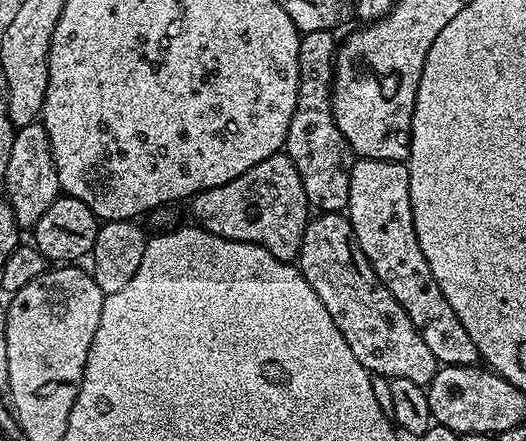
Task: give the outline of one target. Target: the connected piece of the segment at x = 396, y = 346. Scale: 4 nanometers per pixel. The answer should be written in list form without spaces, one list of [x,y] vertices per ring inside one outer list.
[[[324,212],[316,217],[316,220],[314,217],[307,221],[307,229],[301,238],[297,267],[305,282],[313,286],[313,294],[317,294],[317,298],[321,298],[325,305],[325,310],[329,310],[329,318],[337,322],[337,330],[341,330],[345,342],[349,342],[353,358],[357,358],[361,366],[365,366],[368,372],[376,376],[386,376],[391,380],[409,378],[409,382],[417,382],[424,386],[430,384],[439,373],[441,365],[435,359],[433,350],[429,350],[429,346],[421,342],[421,334],[413,326],[413,322],[409,322],[409,314],[401,310],[397,298],[393,298],[393,294],[385,290],[381,278],[377,278],[369,258],[365,258],[357,242],[351,221],[346,215],[338,212]]]

